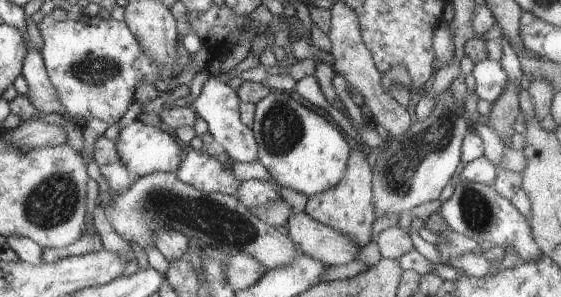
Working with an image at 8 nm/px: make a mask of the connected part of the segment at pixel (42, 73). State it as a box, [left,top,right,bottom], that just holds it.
[21,47,84,128]

